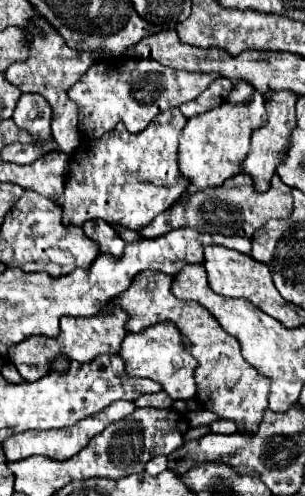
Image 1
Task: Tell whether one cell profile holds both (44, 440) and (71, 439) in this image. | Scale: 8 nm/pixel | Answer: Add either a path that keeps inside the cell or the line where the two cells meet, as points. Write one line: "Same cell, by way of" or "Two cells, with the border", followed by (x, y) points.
Same cell, by way of (58, 443)

